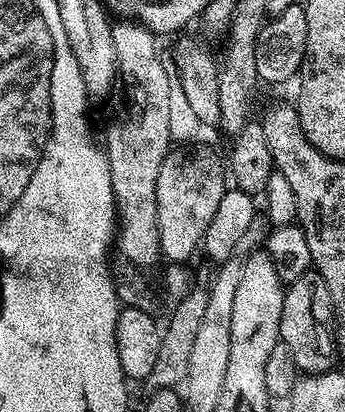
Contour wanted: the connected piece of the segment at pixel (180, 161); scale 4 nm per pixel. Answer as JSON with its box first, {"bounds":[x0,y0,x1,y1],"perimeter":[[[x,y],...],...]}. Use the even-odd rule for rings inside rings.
{"bounds":[156,150,228,263],"perimeter":[[[172,150],[166,156],[157,179],[156,210],[162,256],[169,263],[187,263],[196,248],[201,247],[227,187],[228,178],[223,161],[221,164],[212,151],[200,150],[186,156],[178,150]]]}

